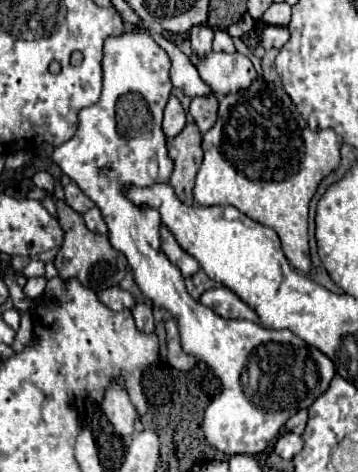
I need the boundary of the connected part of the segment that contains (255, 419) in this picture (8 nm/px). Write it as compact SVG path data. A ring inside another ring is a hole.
M124 29L120 37L106 39L104 45L104 87L102 97L96 105L80 111L80 129L76 135L64 145L56 147L52 153L52 161L66 173L72 181L80 185L80 189L100 207L108 231L110 243L116 251L124 253L130 269L134 273L134 281L140 291L158 307L164 307L178 319L180 345L184 353L194 355L198 361L204 361L214 375L222 383L222 393L206 407L202 429L206 441L226 455L258 455L262 453L278 435L280 427L296 415L300 409L308 409L330 385L334 377L334 363L316 347L302 341L288 329L270 331L258 323L244 319L224 319L216 315L206 305L194 301L190 293L186 293L182 273L168 261L168 257L160 251L160 213L148 207L136 207L126 199L128 185L154 185L170 179L172 161L166 151L166 137L162 133L162 111L172 91L172 83L168 77L170 59L168 55L154 43L154 39L140 29Z

